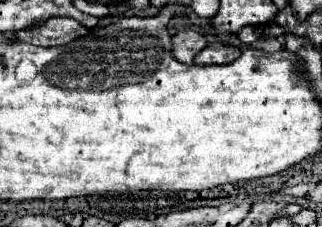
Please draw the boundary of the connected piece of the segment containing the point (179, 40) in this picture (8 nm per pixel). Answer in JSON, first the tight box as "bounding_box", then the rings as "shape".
{"bounding_box":[173,32,207,64],"shape":[[[179,32],[173,36],[173,56],[183,64],[193,64],[199,50],[207,46],[207,40],[199,32]]]}

